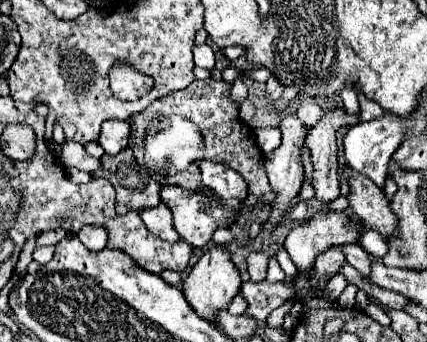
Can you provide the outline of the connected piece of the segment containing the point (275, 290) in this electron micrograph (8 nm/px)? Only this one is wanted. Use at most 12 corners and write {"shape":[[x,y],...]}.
{"shape":[[244,281],[240,297],[256,321],[294,297],[284,283]]}

